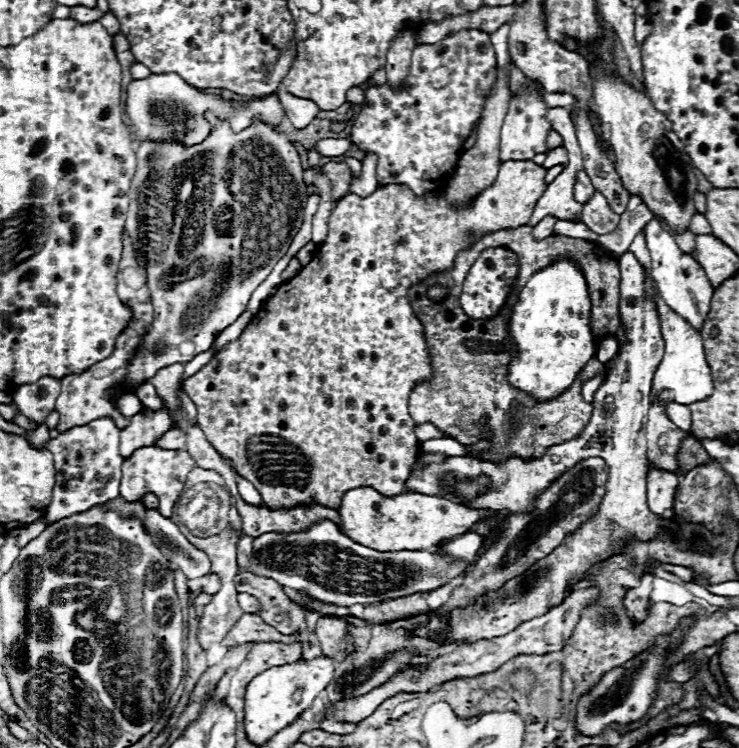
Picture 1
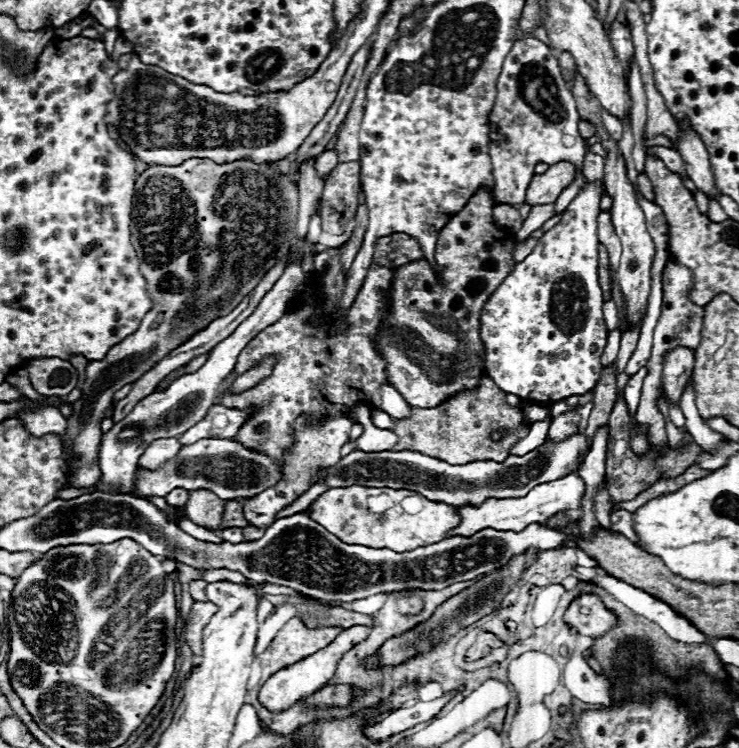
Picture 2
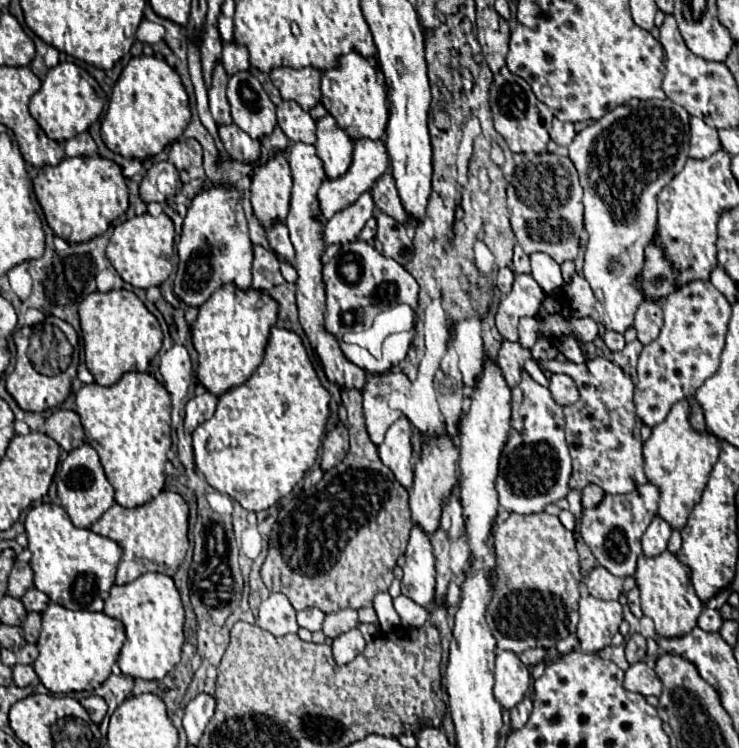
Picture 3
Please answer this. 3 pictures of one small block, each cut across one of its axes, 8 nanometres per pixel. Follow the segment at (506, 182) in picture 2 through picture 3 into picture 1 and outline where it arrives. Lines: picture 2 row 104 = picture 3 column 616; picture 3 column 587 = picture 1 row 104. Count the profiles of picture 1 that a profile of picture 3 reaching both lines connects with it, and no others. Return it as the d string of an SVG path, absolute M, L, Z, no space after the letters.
M532 82L534 92L524 94L520 98L512 98L510 108L504 116L502 128L500 128L500 160L532 160L534 154L542 152L546 148L546 134L552 130L550 124L544 120L544 112L548 110L546 104L540 100L540 86Z

